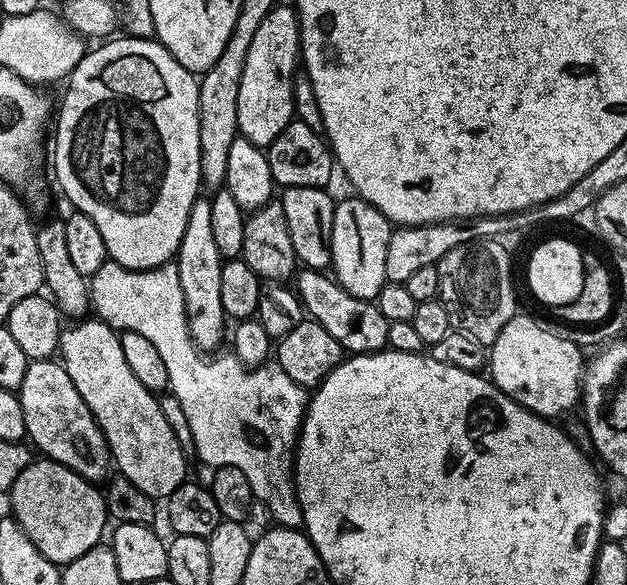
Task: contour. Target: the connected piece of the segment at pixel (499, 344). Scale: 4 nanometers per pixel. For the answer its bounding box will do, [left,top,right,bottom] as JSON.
[487,312,583,419]

